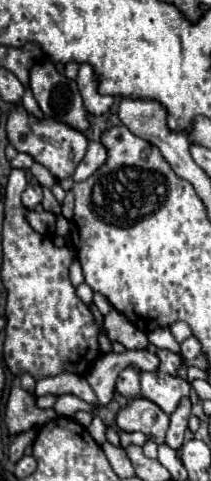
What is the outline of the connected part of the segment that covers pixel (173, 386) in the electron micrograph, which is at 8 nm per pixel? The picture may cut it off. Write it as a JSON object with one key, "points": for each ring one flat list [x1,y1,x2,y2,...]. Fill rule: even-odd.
{"points":[[159,349,157,357,161,359,159,371,141,373,141,395,157,403,167,415,171,415,179,407,181,399,189,395,191,385,189,381,175,377,175,371,181,367,181,359,175,353]]}

